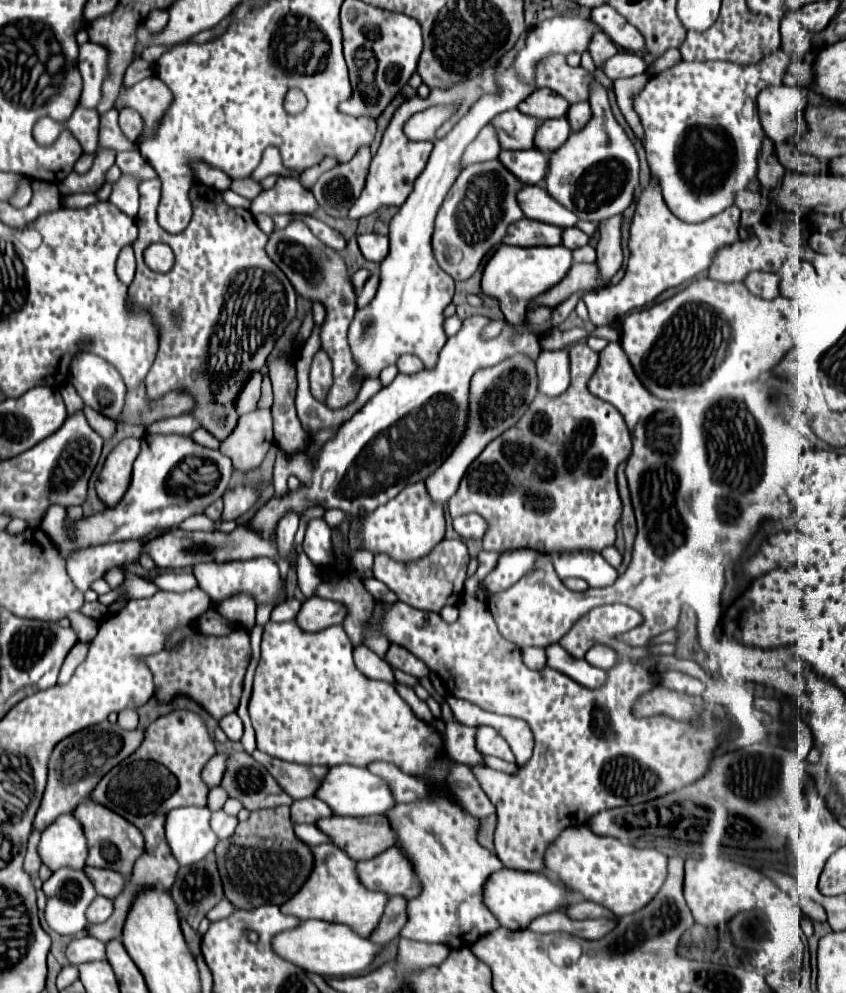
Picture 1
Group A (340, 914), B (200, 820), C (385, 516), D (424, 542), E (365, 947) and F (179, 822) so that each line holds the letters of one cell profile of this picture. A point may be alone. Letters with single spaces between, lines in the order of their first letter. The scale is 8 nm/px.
A
B F
C D
E

